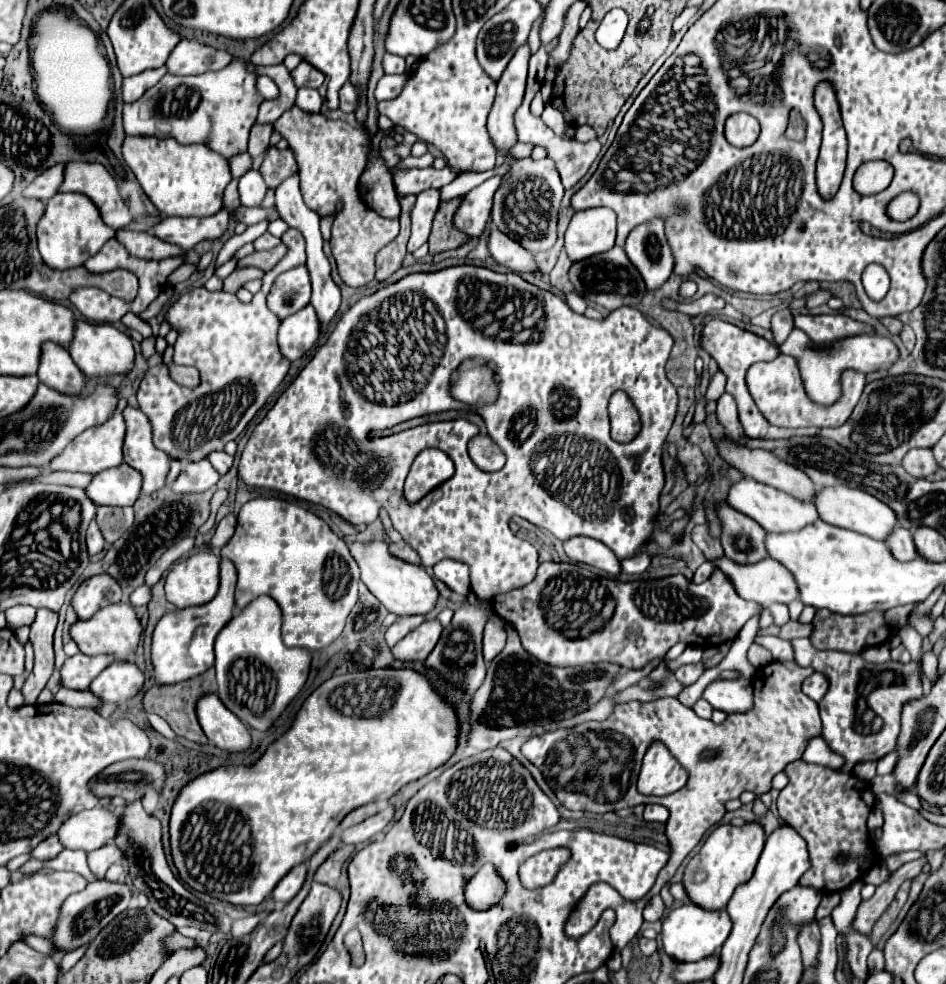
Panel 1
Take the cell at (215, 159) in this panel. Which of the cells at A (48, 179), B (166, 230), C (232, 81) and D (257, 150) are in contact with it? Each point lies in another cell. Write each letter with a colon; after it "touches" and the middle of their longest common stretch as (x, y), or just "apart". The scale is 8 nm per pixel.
A: apart
B: touches (192, 216)
C: touches (180, 142)
D: apart

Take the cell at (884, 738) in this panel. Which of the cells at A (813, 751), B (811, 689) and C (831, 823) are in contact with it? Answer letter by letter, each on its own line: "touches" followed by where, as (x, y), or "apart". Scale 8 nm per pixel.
A: touches (833, 751)
B: touches (828, 682)
C: touches (844, 771)

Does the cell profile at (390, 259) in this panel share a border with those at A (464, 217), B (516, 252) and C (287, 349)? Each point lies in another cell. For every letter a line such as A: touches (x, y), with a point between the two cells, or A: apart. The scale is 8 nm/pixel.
A: apart
B: apart
C: apart

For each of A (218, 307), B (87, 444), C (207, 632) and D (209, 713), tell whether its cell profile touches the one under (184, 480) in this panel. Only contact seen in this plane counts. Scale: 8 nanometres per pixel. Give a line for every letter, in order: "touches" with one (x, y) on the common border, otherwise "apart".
A: touches (195, 461)
B: apart
C: apart
D: apart

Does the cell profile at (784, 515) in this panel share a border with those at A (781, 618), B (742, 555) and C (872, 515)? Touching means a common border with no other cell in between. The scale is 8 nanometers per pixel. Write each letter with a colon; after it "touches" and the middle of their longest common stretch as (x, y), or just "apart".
A: apart
B: touches (748, 516)
C: touches (816, 509)

